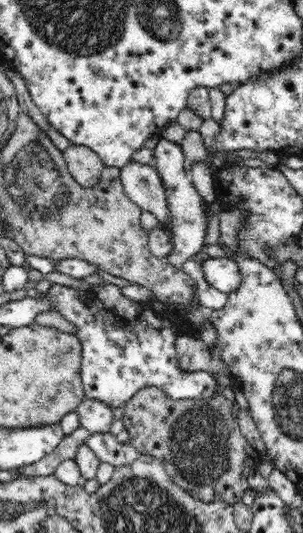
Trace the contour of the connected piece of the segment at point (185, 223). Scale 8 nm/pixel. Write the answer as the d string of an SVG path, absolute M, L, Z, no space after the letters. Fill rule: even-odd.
M166 139L160 140L154 150L155 162L154 167L163 182L167 187L167 198L169 203L169 210L173 217L173 222L166 227L171 236L172 251L164 257L164 262L170 264L176 274L182 272L182 266L186 261L196 259L196 255L204 246L204 237L206 233L206 212L204 207L206 203L196 193L196 188L192 184L186 166L186 155L183 152L183 147L172 141Z

